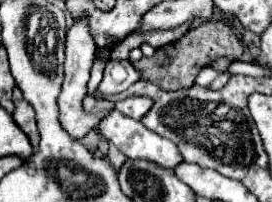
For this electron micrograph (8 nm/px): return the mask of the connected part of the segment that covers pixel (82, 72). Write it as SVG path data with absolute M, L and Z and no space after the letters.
M85 19L75 21L73 27L67 31L67 43L65 43L65 79L63 79L63 85L61 85L61 95L57 97L59 123L71 135L71 139L75 139L75 141L83 139L111 111L85 113L85 109L83 109L83 99L87 95L87 81L89 81L93 59L95 59L95 51L97 51L97 47L93 43L93 37L89 35L87 21Z

